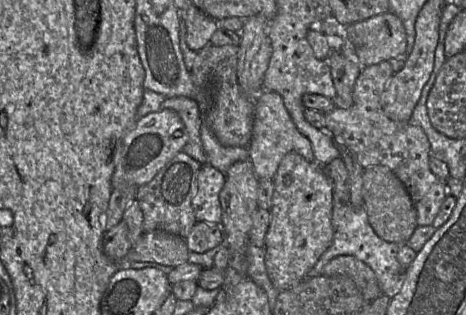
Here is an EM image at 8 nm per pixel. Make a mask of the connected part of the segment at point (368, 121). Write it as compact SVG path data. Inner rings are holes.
M389 61L364 67L353 92L353 105L348 109L336 107L325 113L326 129L333 133L335 141L353 151L361 166L366 169L375 165L386 166L401 180L408 191L417 213L419 226L433 224L445 198L448 195L447 182L438 178L430 168L431 145L423 129L408 123L400 123L388 118L381 106L381 95L394 75Z

